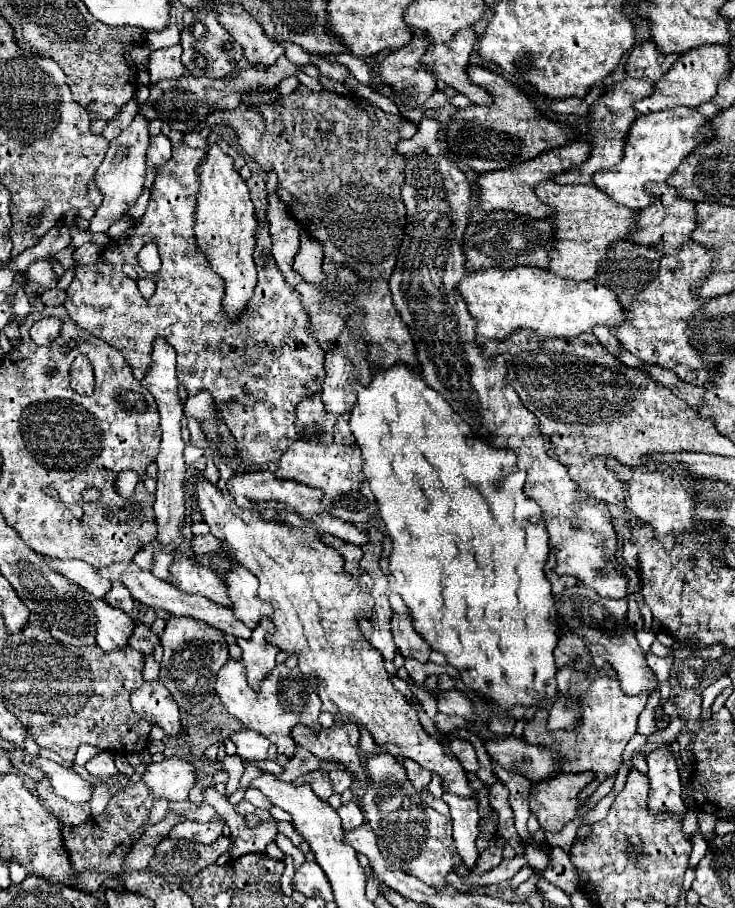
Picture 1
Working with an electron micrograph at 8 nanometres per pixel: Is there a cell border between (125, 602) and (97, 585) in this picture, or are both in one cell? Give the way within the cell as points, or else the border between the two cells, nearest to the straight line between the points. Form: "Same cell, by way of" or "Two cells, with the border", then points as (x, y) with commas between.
Two cells, with the border (105, 599), (107, 592), (109, 592), (109, 590), (111, 589), (112, 581)

